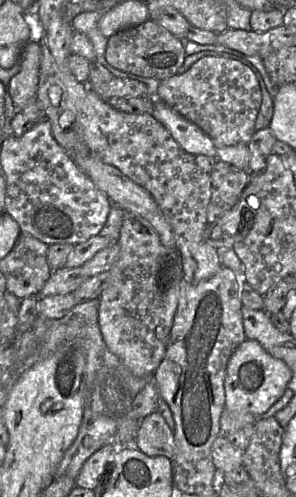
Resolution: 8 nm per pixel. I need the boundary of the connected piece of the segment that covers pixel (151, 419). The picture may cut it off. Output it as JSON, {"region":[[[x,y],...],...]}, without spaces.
{"region":[[[154,411],[141,421],[134,445],[147,456],[165,456],[172,460],[176,454],[174,432],[157,411]]]}

